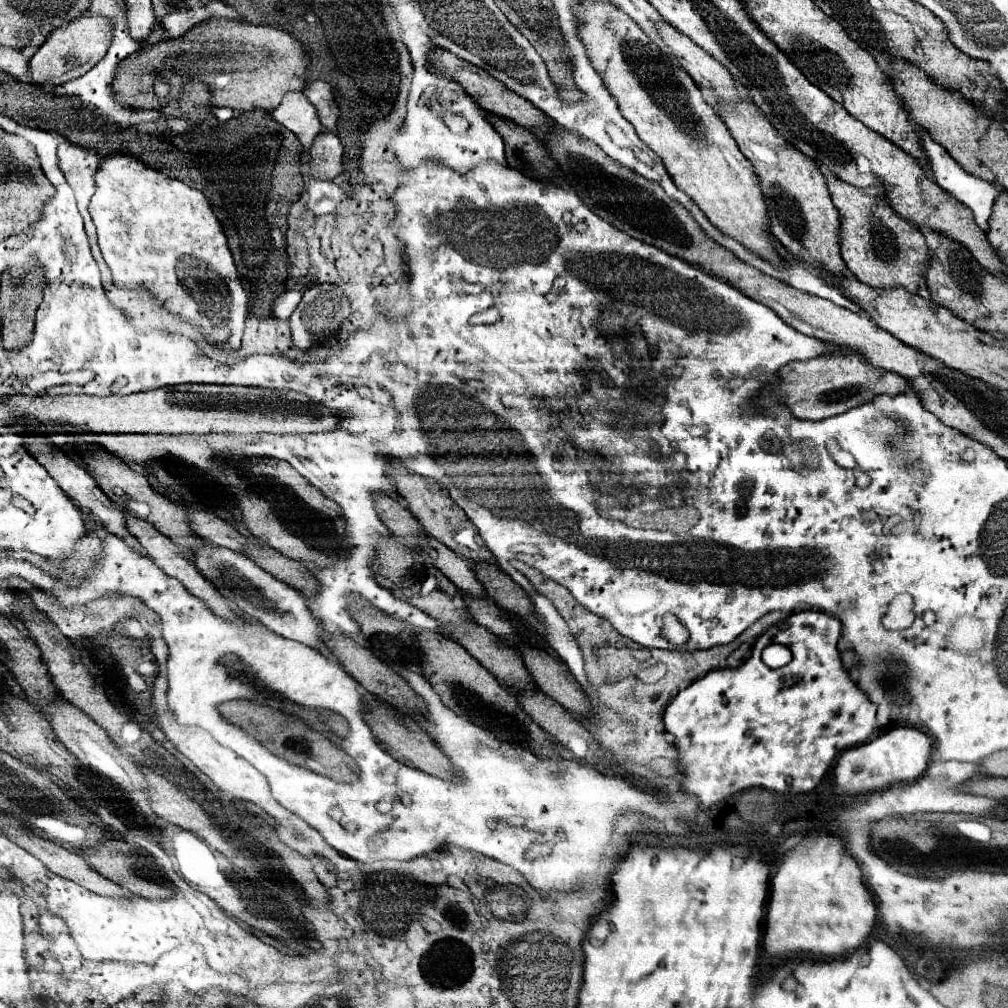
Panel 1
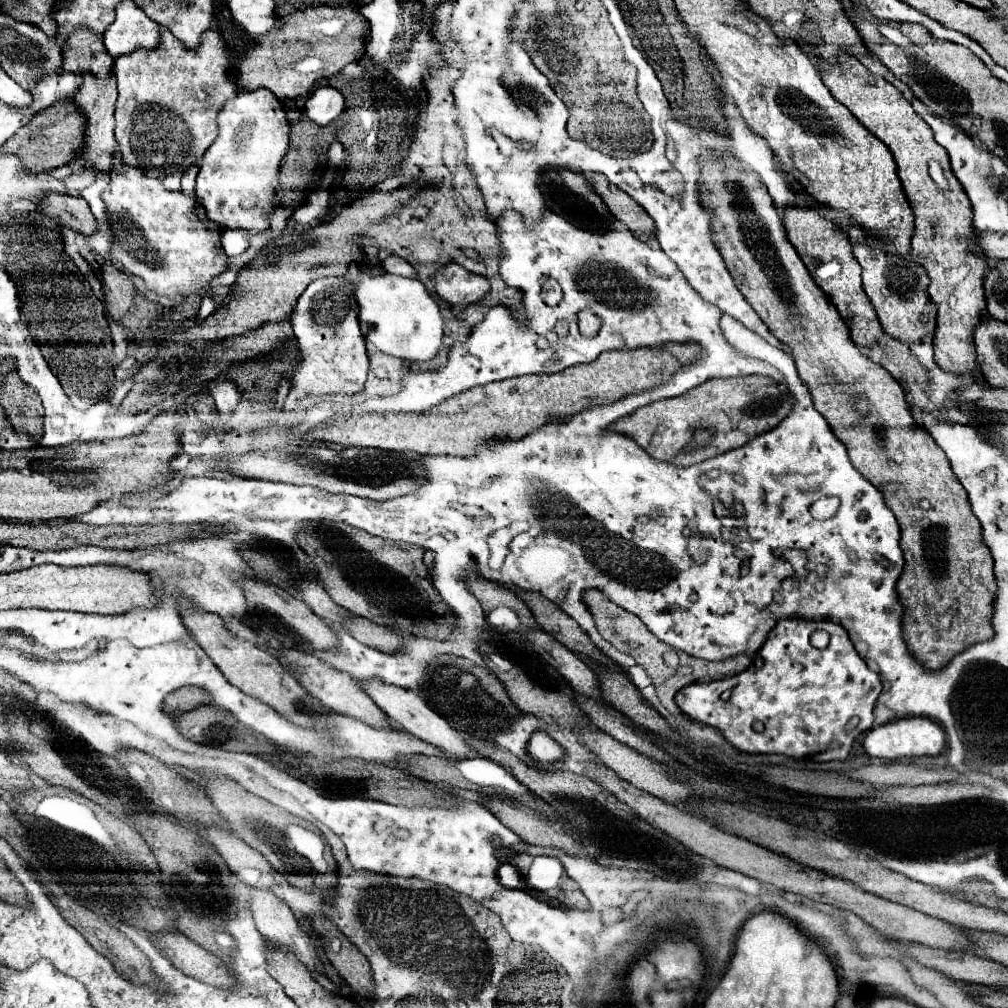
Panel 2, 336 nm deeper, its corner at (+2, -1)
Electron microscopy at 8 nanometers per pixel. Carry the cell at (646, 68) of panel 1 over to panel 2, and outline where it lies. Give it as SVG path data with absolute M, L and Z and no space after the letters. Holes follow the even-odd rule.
M705 150L699 162L703 176L703 180L699 182L699 198L703 202L703 208L711 216L713 240L723 256L723 262L727 264L731 278L735 280L735 286L757 310L767 328L791 348L797 372L809 386L817 412L825 416L835 436L847 446L853 466L882 492L885 503L901 526L901 550L905 556L905 568L897 582L897 590L905 608L903 636L913 656L921 664L925 664L925 668L939 670L955 654L963 652L973 642L991 638L993 634L989 624L993 610L993 592L997 590L993 576L993 558L987 546L983 546L981 526L971 512L969 500L965 500L965 490L953 476L945 452L937 446L935 440L931 440L931 434L925 428L915 424L901 384L881 364L875 364L869 356L865 356L851 340L847 324L833 308L831 300L823 294L823 290L815 284L809 270L787 240L783 222L757 174L745 170L735 156L727 154L723 158L717 158L713 150ZM895 450L903 450L905 454L905 460L899 464L891 458ZM949 610L953 612L953 624L949 632L939 632L939 616Z

